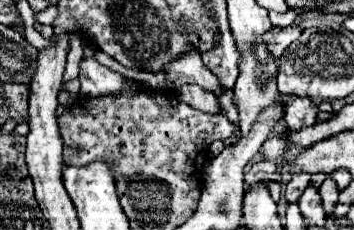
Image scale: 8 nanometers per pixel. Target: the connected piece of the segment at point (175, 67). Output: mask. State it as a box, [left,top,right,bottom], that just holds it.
[165,51,221,93]

